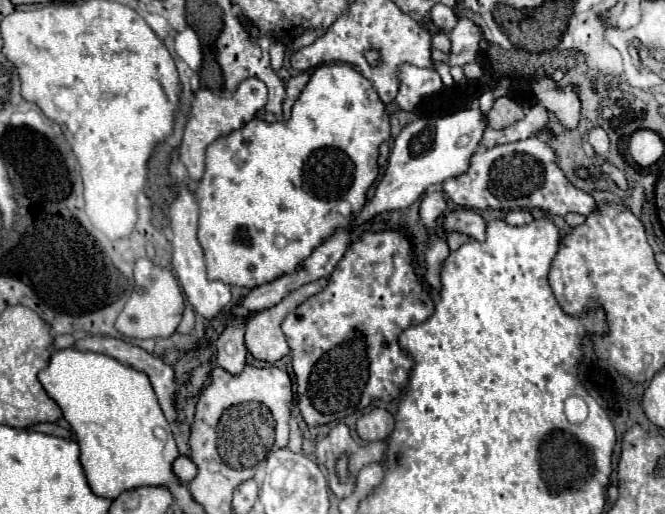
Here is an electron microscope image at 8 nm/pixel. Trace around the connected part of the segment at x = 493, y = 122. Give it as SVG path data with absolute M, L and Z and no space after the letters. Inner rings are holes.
M501 96L495 100L493 108L487 114L489 126L495 130L503 130L515 122L515 114L523 114L523 108L513 98Z

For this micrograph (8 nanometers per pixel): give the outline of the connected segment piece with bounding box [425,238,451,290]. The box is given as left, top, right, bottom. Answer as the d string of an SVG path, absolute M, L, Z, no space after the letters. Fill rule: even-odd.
M435 238L431 248L425 252L425 260L427 260L427 282L433 286L433 288L441 288L439 284L439 268L443 268L443 260L447 260L447 256L451 254L447 242L443 242L441 238Z

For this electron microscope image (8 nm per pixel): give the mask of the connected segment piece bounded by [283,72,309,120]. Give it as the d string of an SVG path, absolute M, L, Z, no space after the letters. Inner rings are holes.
M301 72L297 76L291 76L287 82L285 82L285 100L283 100L283 118L287 120L291 116L291 106L293 102L299 98L301 90L305 88L309 80L309 74L307 72Z

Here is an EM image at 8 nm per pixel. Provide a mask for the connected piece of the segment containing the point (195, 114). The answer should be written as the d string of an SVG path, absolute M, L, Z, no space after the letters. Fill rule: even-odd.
M257 78L243 80L229 98L219 98L209 88L199 88L195 92L193 102L191 102L191 114L187 116L183 140L179 146L179 160L187 166L191 180L199 182L203 172L205 172L205 150L207 150L207 146L215 138L229 134L231 130L237 130L243 124L247 124L251 118L255 118L255 112L261 110L265 106L265 102L267 102L267 86Z

